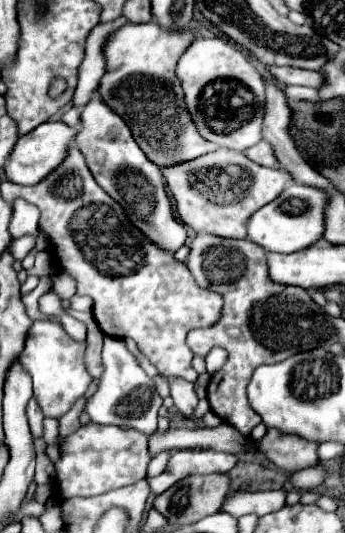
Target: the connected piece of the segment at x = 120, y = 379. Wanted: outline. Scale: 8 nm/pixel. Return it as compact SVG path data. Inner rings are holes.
M109 335L105 337L103 365L105 365L105 371L99 379L99 389L85 407L91 421L101 425L135 427L147 435L153 435L157 429L157 411L163 405L163 399L157 393L155 381L147 377L145 371L137 365L135 357L127 351L123 339L113 339Z

